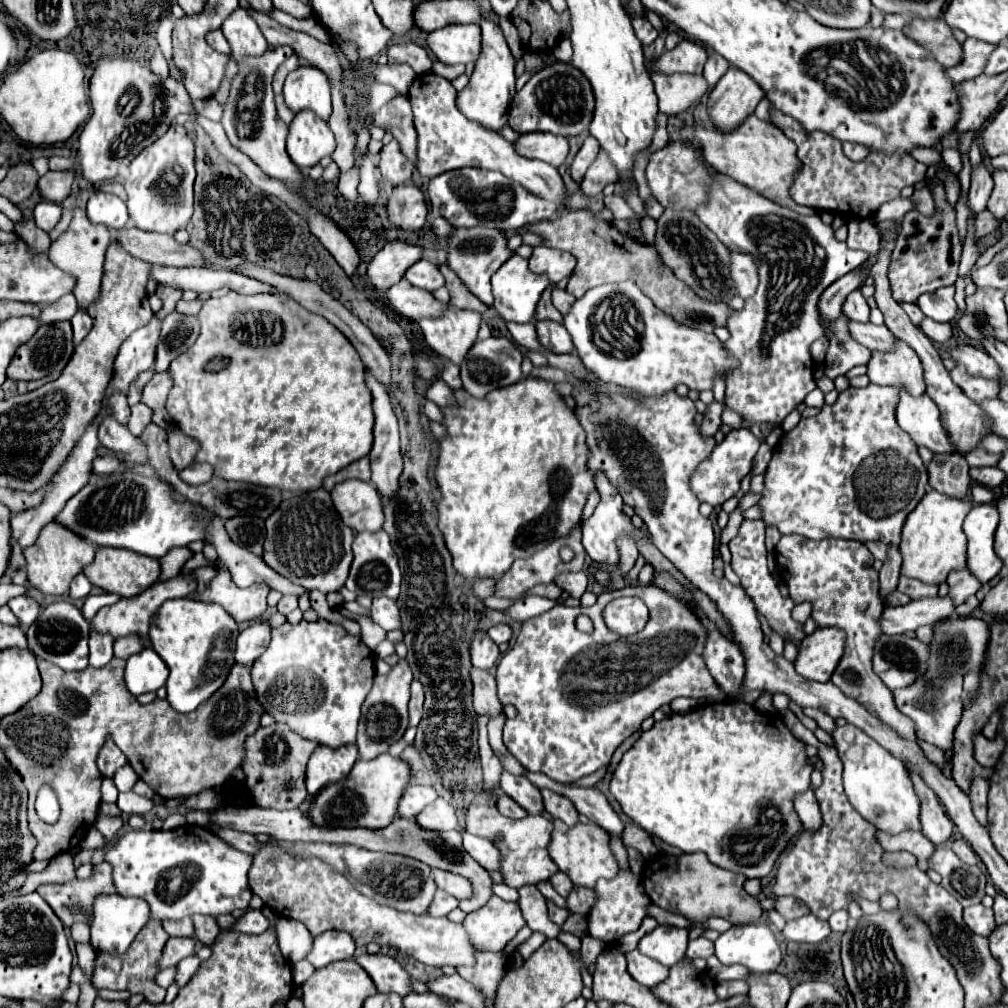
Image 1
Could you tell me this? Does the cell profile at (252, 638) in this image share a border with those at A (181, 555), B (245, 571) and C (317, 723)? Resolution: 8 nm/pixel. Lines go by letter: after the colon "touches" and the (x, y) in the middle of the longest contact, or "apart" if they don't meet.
A: apart
B: apart
C: touches (264, 650)

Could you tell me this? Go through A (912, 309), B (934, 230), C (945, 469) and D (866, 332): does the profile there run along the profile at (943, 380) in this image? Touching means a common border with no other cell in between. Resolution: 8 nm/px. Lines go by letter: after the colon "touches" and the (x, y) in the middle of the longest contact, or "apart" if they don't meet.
A: touches (908, 316)
B: touches (889, 265)
C: touches (958, 454)
D: touches (891, 331)

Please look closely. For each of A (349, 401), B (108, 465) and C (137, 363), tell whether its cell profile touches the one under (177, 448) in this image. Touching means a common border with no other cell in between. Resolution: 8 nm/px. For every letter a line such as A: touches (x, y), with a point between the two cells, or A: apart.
A: touches (189, 436)
B: apart
C: apart

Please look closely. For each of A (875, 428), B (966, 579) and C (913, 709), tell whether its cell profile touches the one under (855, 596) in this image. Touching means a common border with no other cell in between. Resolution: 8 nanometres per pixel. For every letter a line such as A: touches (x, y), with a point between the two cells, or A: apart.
A: touches (822, 538)
B: apart
C: touches (906, 716)

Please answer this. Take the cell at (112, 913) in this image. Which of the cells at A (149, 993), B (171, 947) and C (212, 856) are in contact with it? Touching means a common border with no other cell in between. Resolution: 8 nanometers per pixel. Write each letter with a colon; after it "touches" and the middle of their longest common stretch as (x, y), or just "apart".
A: touches (130, 944)
B: apart
C: touches (137, 897)

